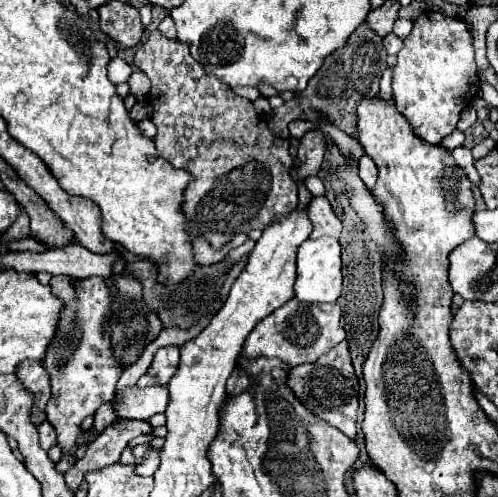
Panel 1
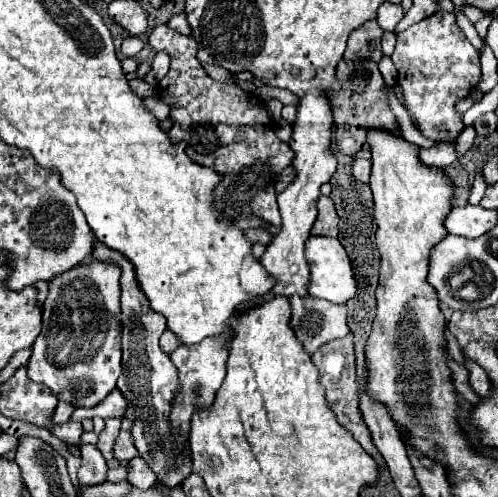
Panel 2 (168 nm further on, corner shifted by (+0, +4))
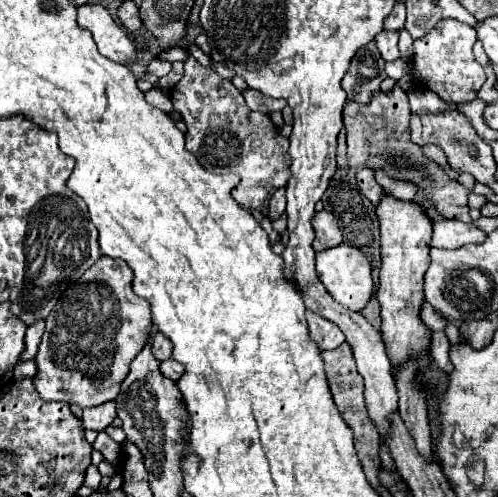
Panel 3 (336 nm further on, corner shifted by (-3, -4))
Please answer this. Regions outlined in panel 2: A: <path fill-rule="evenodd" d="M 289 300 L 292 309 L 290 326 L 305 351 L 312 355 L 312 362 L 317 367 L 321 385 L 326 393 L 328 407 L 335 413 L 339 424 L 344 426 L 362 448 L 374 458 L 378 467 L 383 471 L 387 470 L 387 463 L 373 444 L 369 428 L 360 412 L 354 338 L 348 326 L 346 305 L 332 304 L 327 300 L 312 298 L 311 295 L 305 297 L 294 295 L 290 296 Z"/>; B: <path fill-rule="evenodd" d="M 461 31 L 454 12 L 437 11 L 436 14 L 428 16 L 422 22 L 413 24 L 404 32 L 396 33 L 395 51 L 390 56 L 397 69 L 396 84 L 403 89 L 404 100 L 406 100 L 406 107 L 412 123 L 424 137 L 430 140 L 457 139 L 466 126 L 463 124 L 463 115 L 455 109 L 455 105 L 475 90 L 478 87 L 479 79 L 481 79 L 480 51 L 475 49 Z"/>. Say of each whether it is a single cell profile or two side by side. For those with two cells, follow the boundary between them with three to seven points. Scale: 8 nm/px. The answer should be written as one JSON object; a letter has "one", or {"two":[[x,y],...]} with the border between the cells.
{"A":{"two":[[349,333],[326,341],[312,355]]},"B":"one"}

